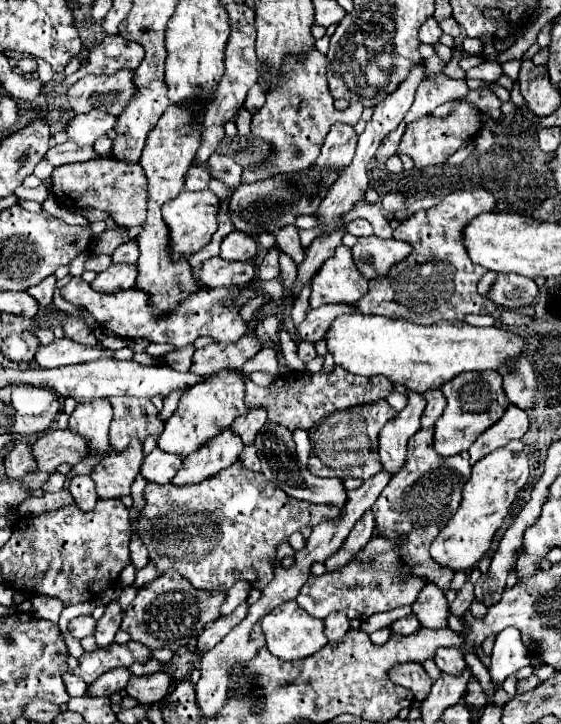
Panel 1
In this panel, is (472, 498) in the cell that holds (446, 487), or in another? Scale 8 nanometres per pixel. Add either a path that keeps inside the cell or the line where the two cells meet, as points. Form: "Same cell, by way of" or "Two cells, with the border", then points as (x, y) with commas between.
Two cells, with the border (454, 573), (431, 558), (430, 547), (433, 540), (439, 535), (439, 532), (441, 532), (459, 509), (462, 502), (463, 488), (471, 477), (472, 465)

